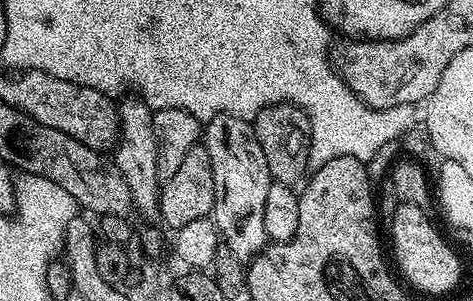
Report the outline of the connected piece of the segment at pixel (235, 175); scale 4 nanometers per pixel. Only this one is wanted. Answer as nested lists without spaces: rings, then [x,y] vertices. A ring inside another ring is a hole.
[[[214,114],[204,124],[204,143],[212,158],[212,178],[216,198],[212,219],[225,251],[249,262],[267,247],[264,230],[264,201],[272,183],[264,150],[256,142],[249,119],[229,114]]]

